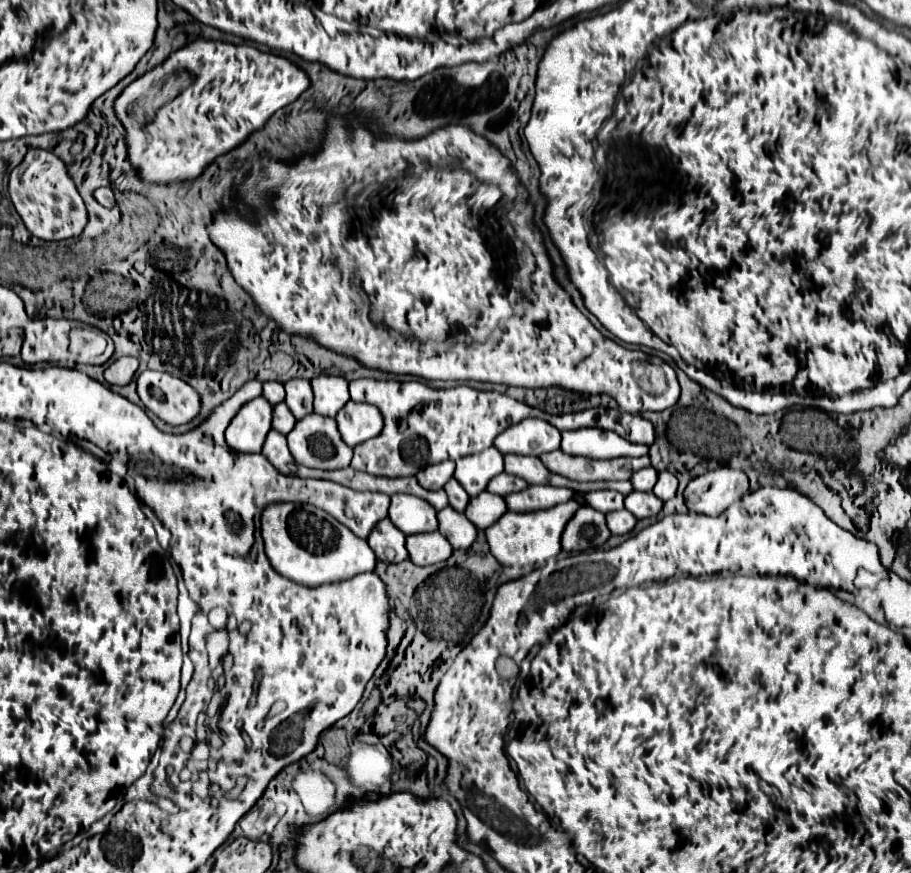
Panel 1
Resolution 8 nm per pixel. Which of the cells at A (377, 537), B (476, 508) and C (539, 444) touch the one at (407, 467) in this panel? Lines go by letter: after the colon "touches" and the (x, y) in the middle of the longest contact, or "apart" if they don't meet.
A: apart
B: apart
C: touches (499, 434)

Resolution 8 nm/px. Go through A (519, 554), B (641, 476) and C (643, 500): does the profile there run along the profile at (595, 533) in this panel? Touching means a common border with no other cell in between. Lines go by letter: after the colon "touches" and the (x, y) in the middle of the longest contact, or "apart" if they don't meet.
A: touches (565, 527)
B: apart
C: apart

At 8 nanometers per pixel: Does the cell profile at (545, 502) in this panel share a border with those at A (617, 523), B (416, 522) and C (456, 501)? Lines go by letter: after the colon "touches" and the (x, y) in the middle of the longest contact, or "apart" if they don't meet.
A: apart
B: apart
C: apart

